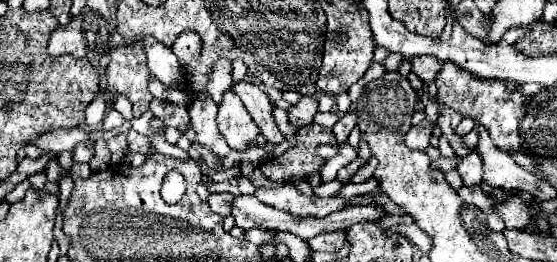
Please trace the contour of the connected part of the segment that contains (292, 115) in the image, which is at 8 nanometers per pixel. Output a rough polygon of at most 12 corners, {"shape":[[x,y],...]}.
{"shape":[[303,97],[287,115],[295,127],[313,123],[317,101]]}

